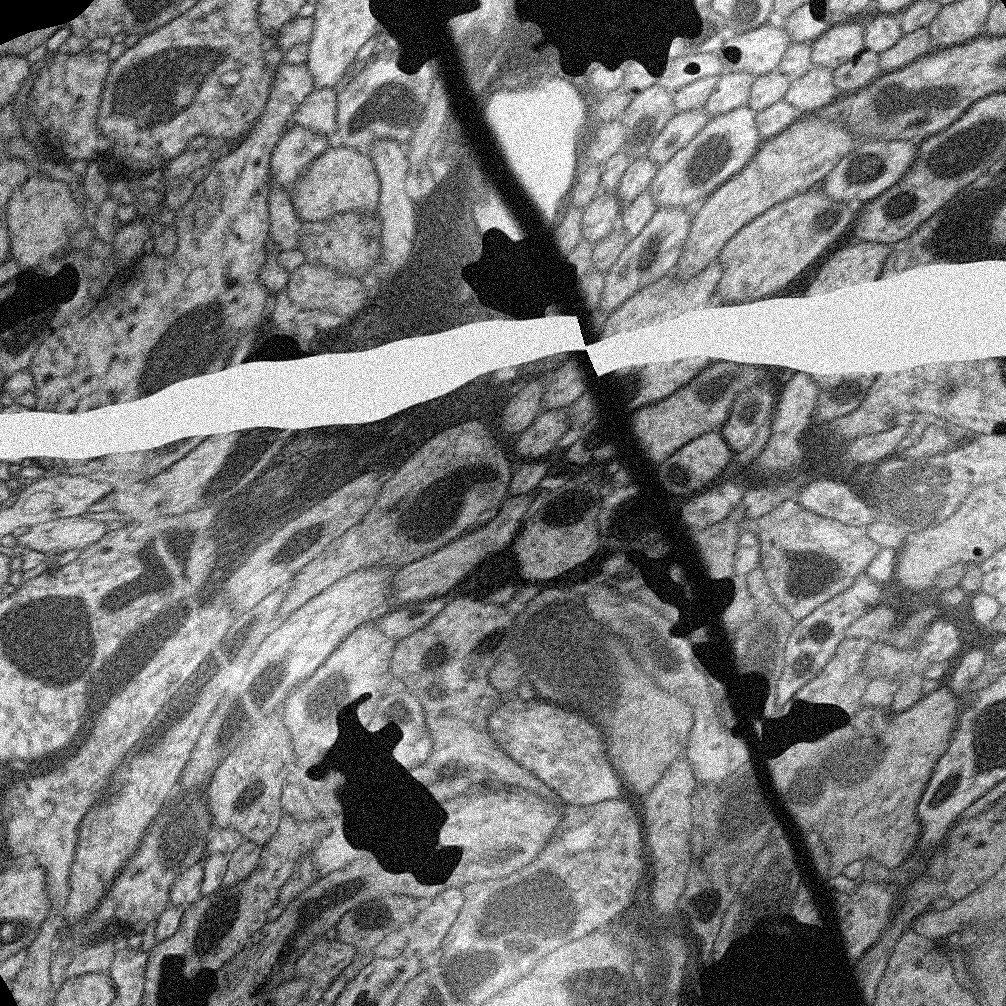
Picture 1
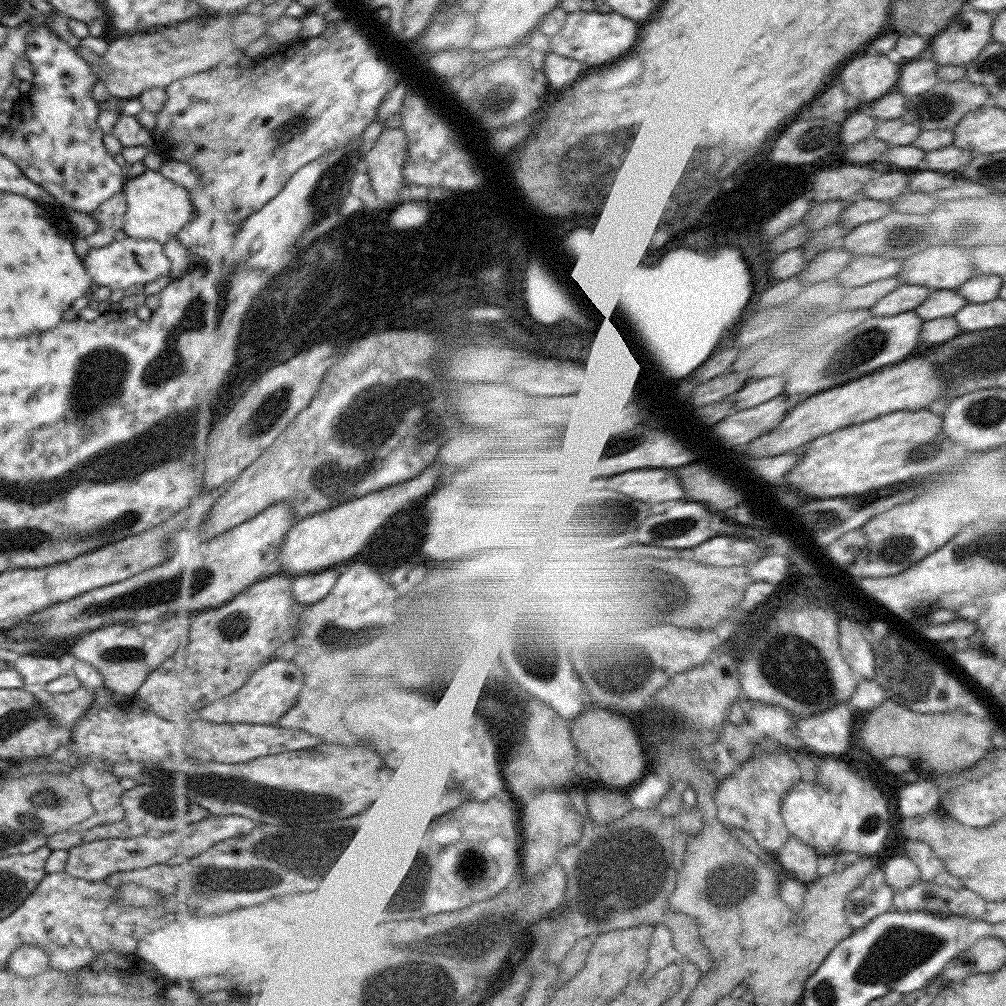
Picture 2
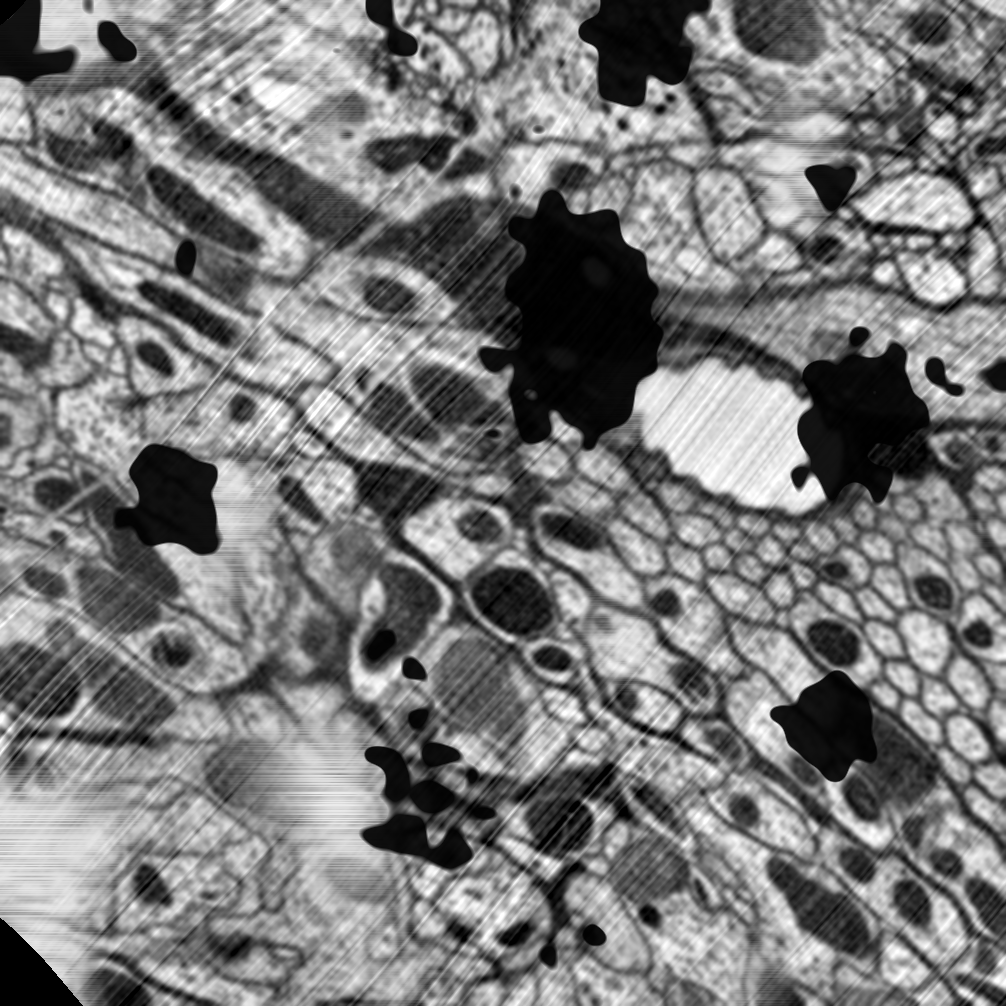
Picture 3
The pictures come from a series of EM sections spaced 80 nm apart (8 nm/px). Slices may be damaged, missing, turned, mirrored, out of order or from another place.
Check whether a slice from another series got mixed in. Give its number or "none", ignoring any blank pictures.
none

